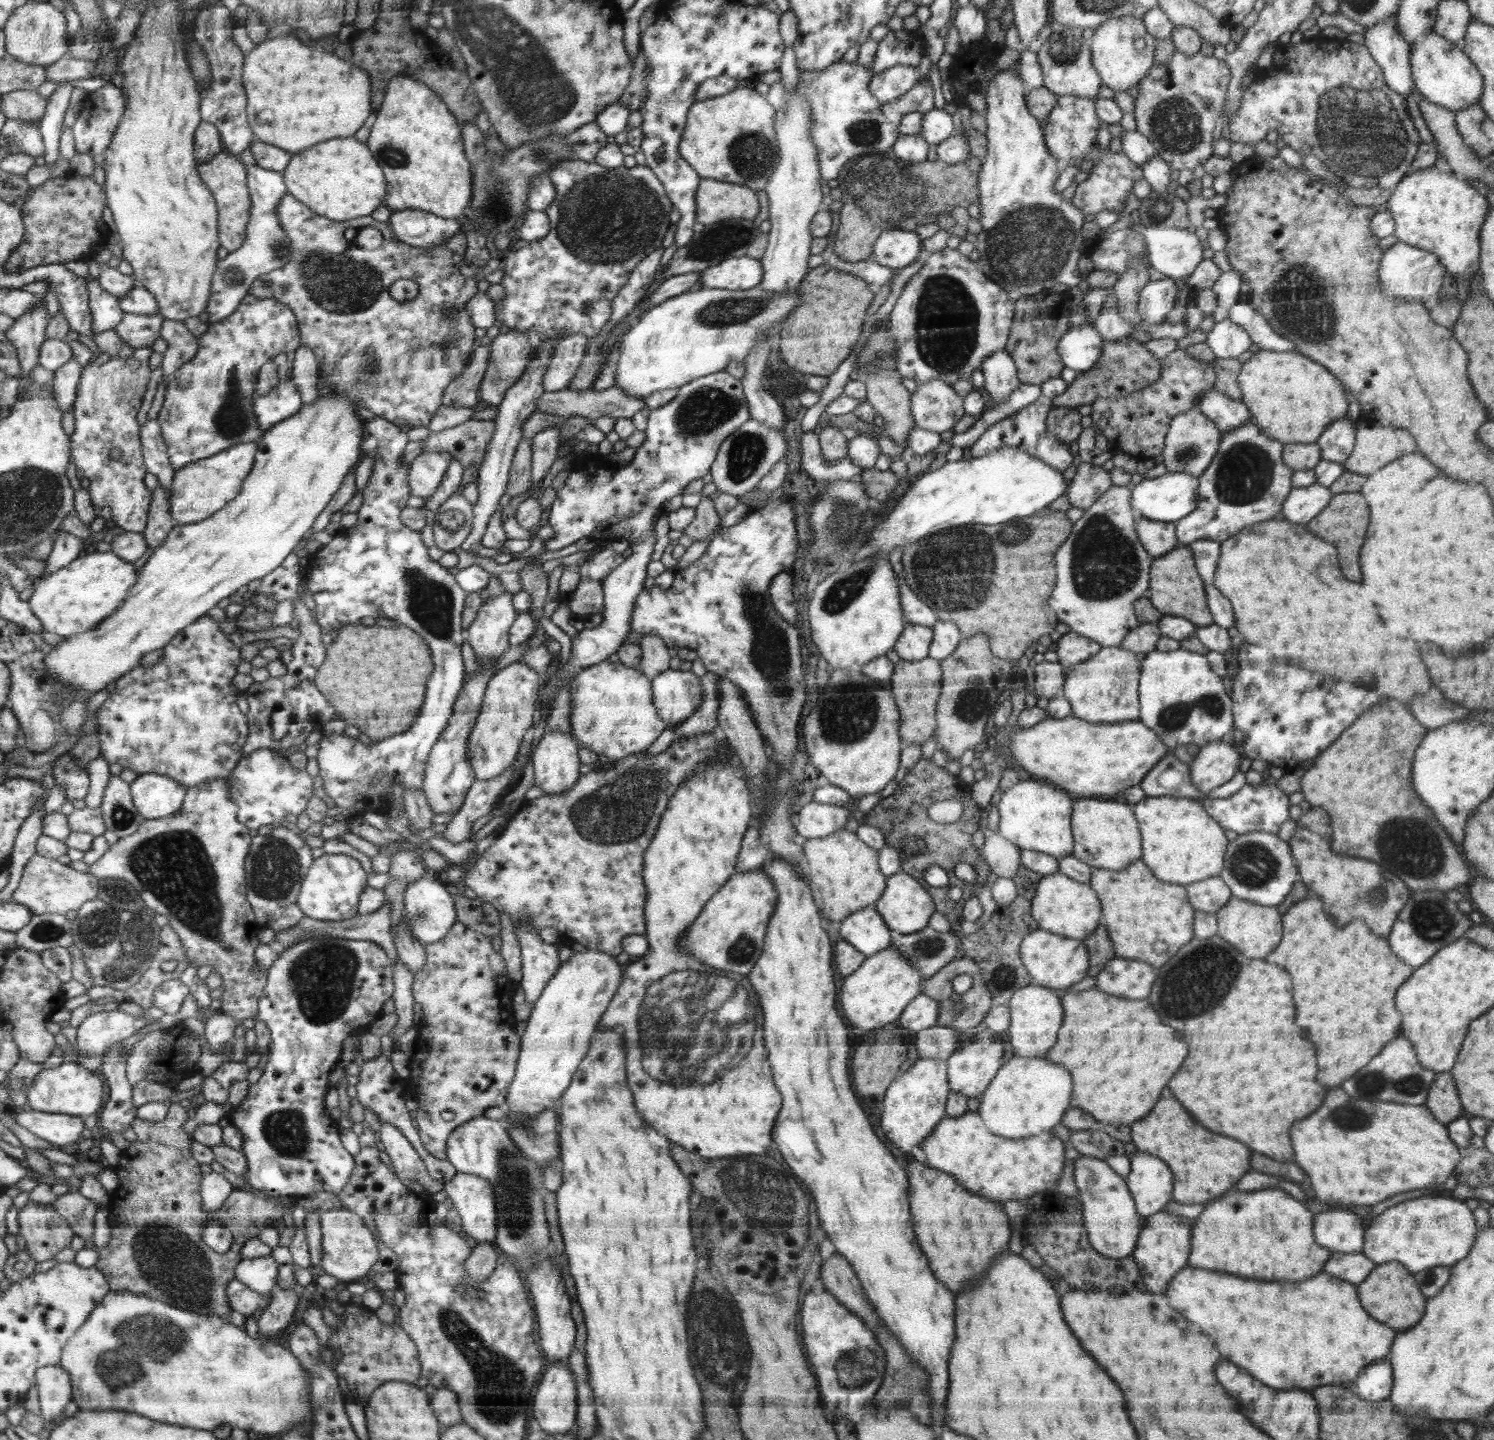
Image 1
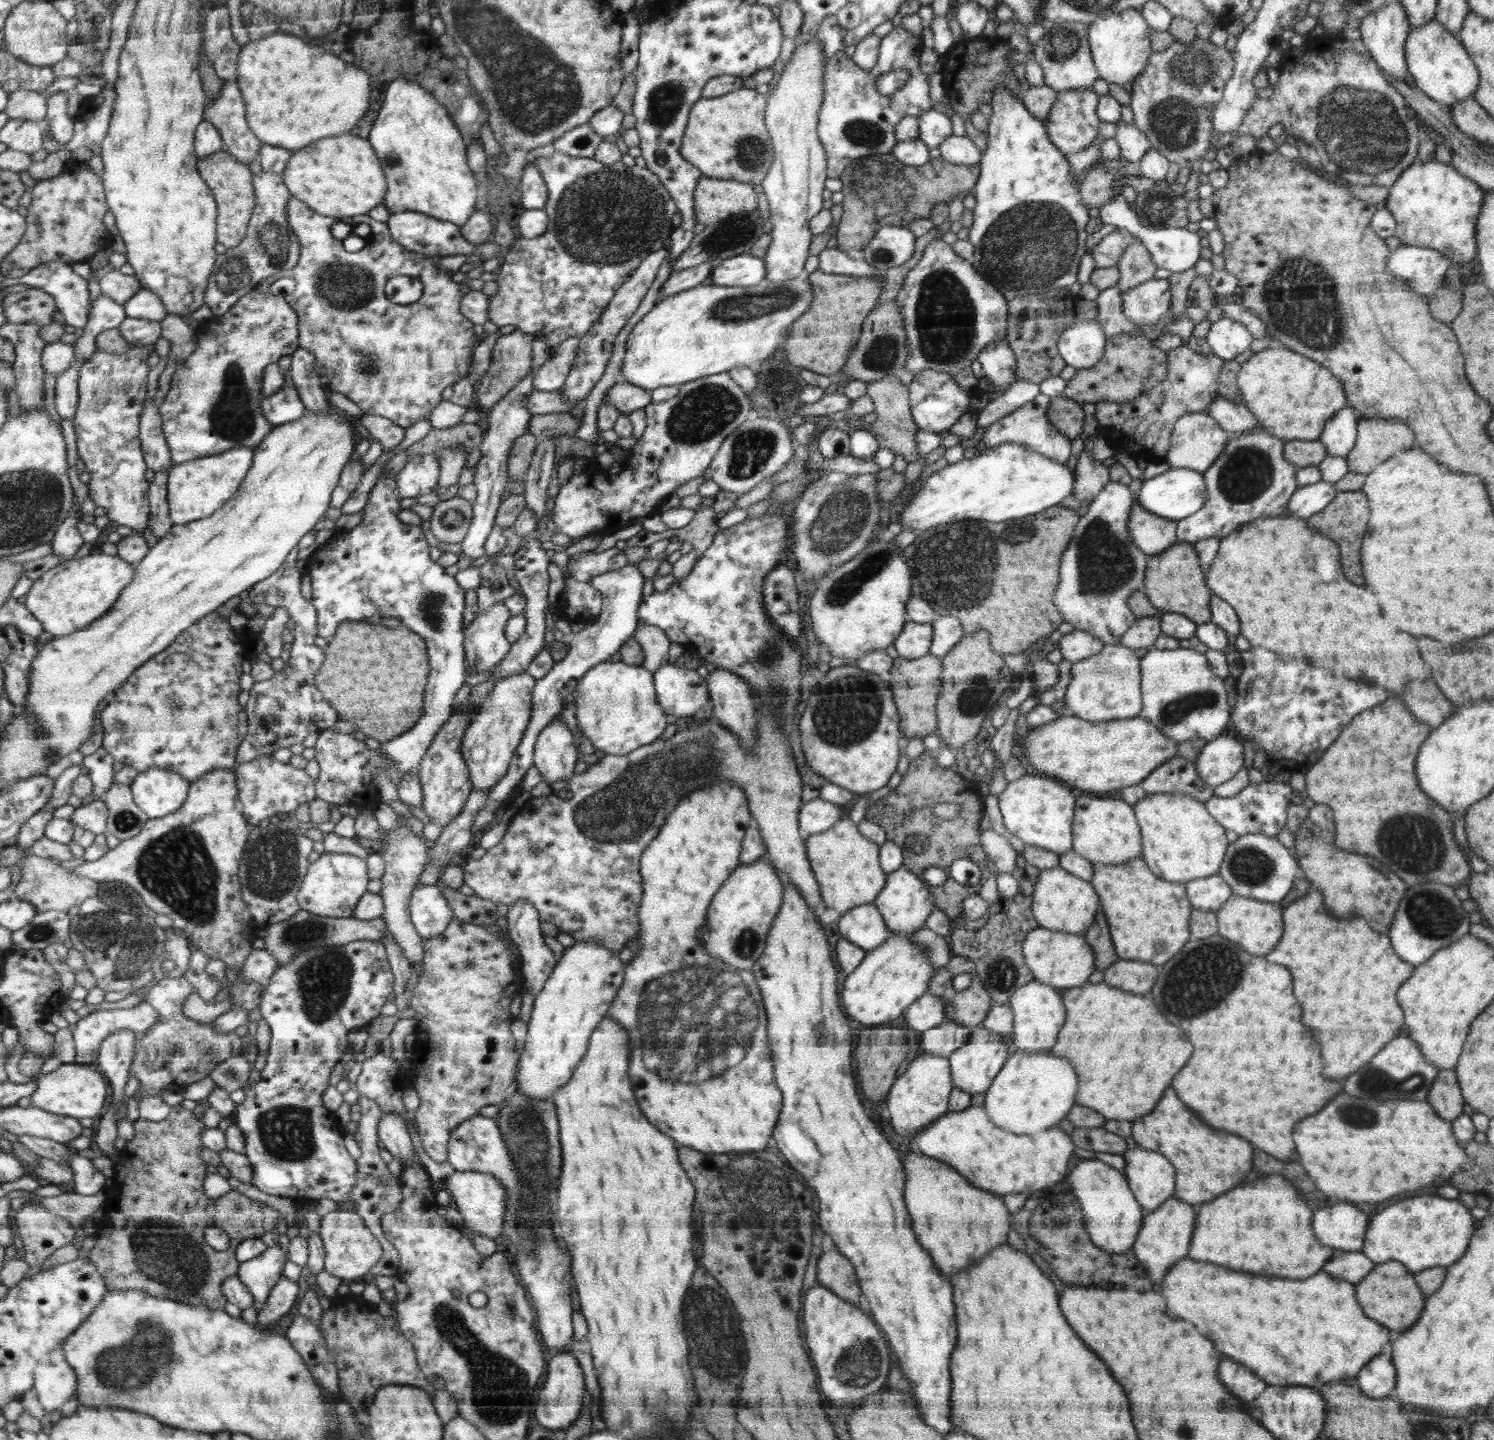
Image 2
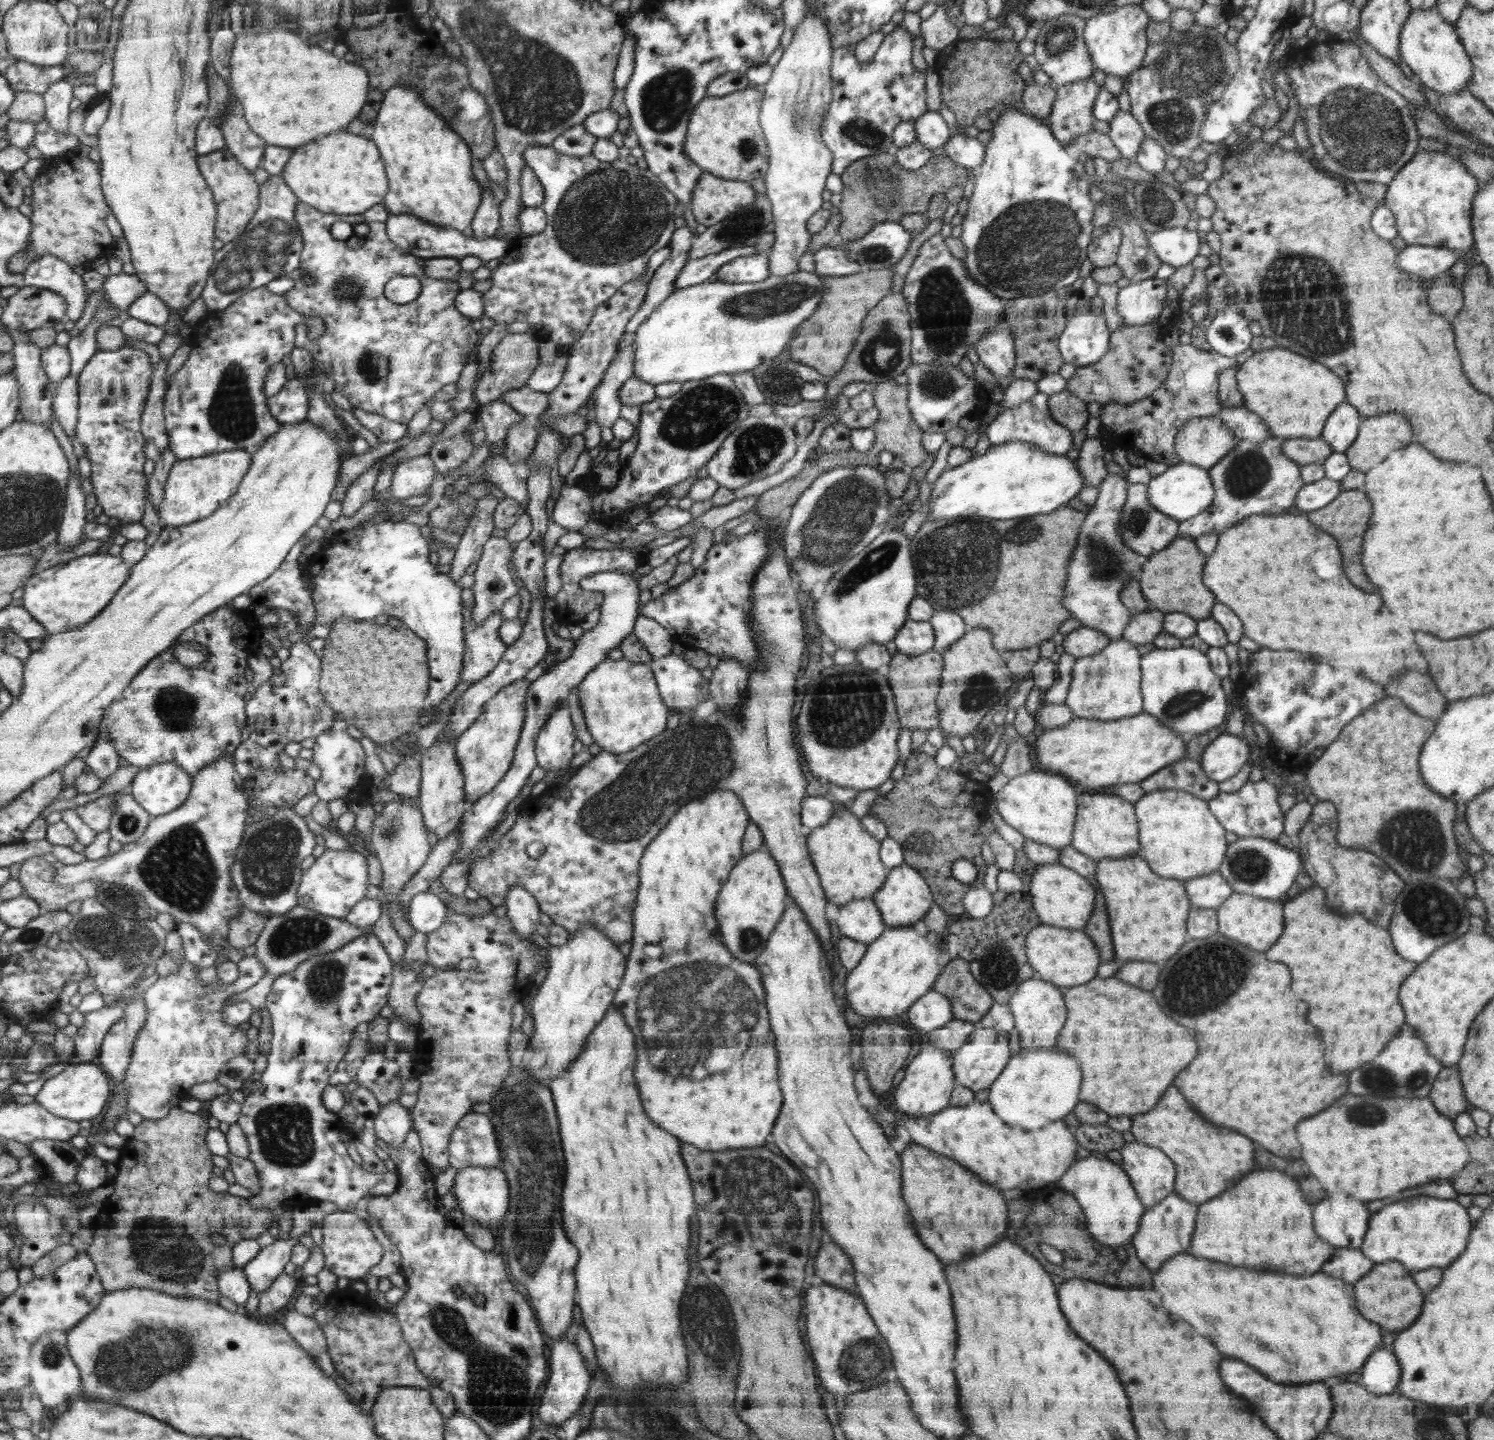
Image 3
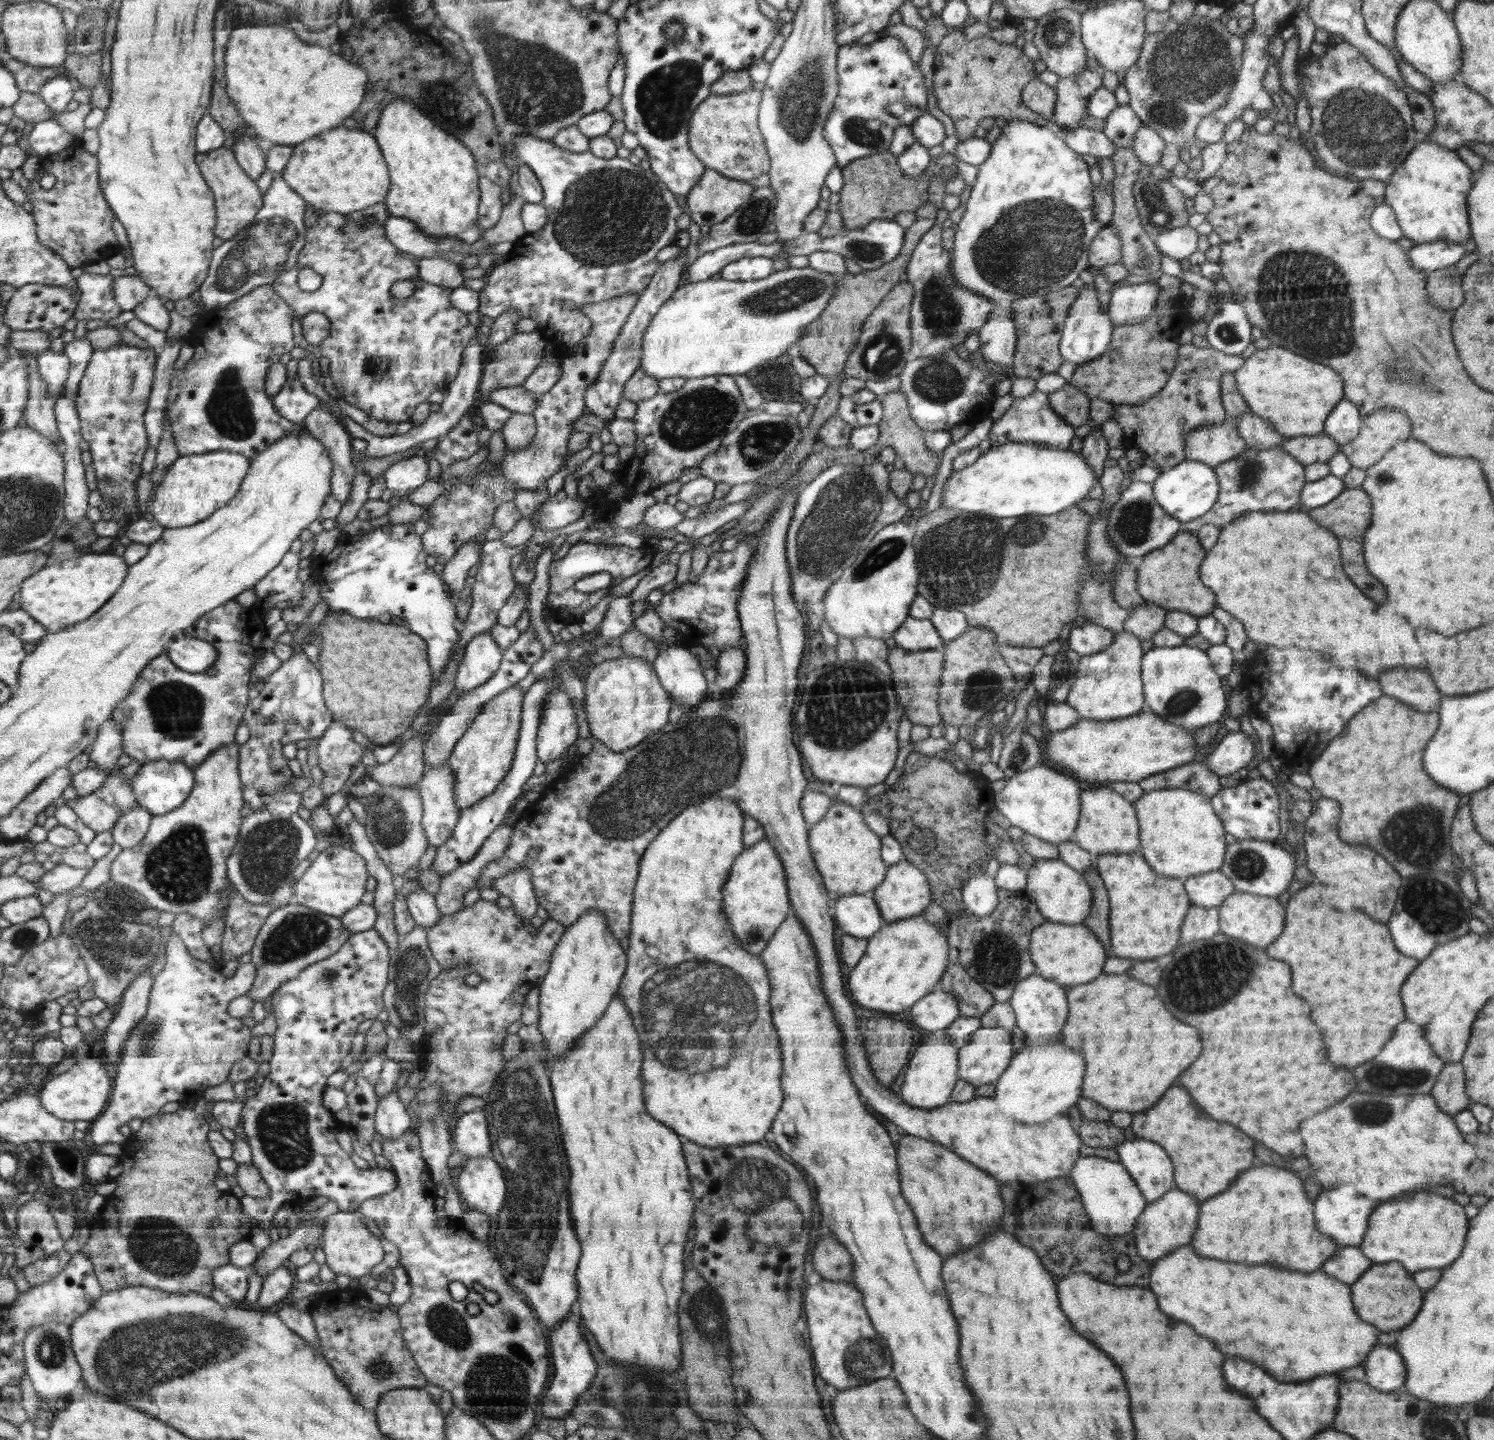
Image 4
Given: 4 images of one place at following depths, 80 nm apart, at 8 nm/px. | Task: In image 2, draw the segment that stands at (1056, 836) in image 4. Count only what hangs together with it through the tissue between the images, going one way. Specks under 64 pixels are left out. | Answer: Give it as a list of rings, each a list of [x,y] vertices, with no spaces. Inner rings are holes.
[[[1024,775],[1022,778],[1007,784],[1006,789],[998,795],[999,808],[1003,816],[1004,826],[1020,838],[1026,845],[1040,846],[1056,854],[1064,854],[1073,850],[1073,834],[1071,831],[1074,809],[1078,794],[1066,787],[1062,782],[1044,775]]]

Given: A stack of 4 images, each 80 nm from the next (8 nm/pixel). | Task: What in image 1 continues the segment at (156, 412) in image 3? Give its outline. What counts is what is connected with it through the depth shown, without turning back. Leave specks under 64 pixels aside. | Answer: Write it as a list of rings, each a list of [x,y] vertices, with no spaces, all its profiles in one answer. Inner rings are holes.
[[[147,419],[142,426],[141,433],[146,466],[150,474],[157,476],[159,484],[161,484],[169,499],[172,494],[172,481],[176,470],[170,464],[167,444],[162,438],[161,428],[157,419]]]

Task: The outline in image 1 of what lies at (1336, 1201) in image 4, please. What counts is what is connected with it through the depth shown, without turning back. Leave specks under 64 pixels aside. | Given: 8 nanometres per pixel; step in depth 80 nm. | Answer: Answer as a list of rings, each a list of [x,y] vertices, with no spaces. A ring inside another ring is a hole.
[[[1350,1210],[1322,1212],[1314,1220],[1314,1236],[1322,1248],[1338,1252],[1360,1252],[1364,1242],[1362,1218]]]

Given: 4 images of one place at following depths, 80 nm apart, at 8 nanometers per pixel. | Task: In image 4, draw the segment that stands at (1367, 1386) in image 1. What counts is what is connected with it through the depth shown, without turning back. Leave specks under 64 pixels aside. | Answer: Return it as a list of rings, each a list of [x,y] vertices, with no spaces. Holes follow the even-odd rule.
[[[1378,1346],[1363,1364],[1366,1384],[1384,1393],[1391,1393],[1406,1382],[1406,1365],[1401,1354],[1390,1346]]]

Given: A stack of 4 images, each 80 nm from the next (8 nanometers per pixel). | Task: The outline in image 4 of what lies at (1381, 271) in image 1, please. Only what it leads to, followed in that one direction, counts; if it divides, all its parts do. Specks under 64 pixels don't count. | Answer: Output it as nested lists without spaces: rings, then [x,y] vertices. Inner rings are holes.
[[[1436,240],[1420,245],[1415,244],[1408,251],[1408,260],[1414,268],[1429,274],[1430,271],[1455,265],[1464,254],[1466,254],[1464,245],[1447,240]]]

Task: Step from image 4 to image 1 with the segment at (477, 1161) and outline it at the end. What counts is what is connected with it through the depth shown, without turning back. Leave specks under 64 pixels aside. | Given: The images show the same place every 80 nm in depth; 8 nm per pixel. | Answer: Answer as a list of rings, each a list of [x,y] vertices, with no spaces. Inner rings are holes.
[[[457,1172],[444,1185],[444,1192],[449,1204],[458,1212],[461,1219],[461,1227],[468,1238],[473,1242],[490,1242],[497,1238],[497,1203],[496,1191],[488,1178],[482,1178],[476,1174]]]

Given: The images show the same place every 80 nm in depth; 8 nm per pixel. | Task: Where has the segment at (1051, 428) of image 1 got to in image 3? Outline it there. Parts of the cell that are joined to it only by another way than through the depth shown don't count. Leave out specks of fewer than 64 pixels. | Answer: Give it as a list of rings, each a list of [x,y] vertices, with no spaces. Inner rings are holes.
[[[1064,389],[1049,396],[1048,409],[1050,416],[1058,424],[1074,433],[1085,429],[1094,408]]]

